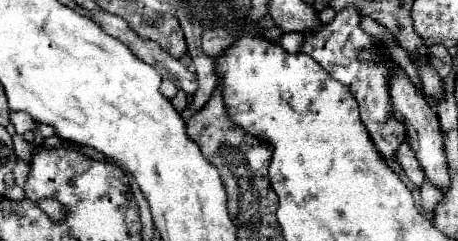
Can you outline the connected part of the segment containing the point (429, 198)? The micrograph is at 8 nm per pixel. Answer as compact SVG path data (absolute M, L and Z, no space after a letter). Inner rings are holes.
M424 180L424 184L420 186L420 194L422 194L422 208L424 208L426 212L432 212L434 206L442 200L440 190L436 190L428 180Z

